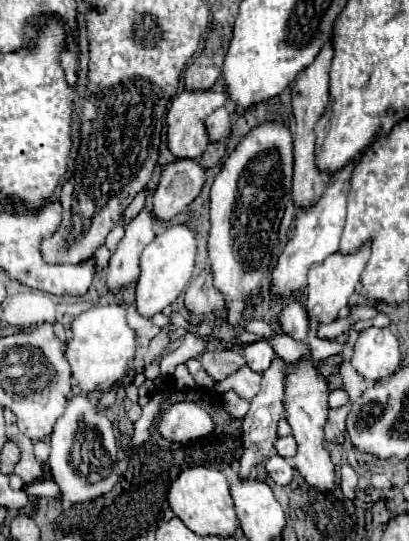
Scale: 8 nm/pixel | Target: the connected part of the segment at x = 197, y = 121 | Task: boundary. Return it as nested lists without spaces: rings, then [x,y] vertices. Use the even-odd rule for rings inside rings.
[[[181,91],[179,95],[175,95],[175,99],[171,101],[171,107],[167,111],[167,147],[169,151],[177,157],[177,159],[197,159],[207,143],[209,143],[209,137],[207,137],[207,131],[205,131],[205,117],[215,111],[217,107],[225,105],[227,101],[227,93],[225,91]]]

